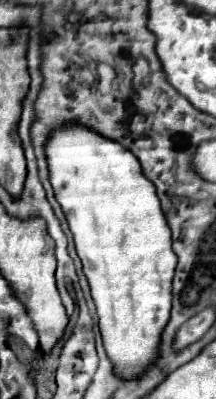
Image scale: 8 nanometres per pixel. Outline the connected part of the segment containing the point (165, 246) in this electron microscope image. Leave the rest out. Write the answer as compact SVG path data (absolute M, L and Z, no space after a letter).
M64 125L64 129L56 129L56 133L52 133L48 139L46 157L50 183L70 223L76 251L82 259L84 275L88 277L92 289L106 353L116 365L114 369L120 373L120 377L136 379L138 373L142 373L148 363L158 357L160 335L170 317L172 277L176 269L176 253L172 251L170 229L160 209L156 189L142 175L140 163L132 153L128 153L128 149L82 125Z

